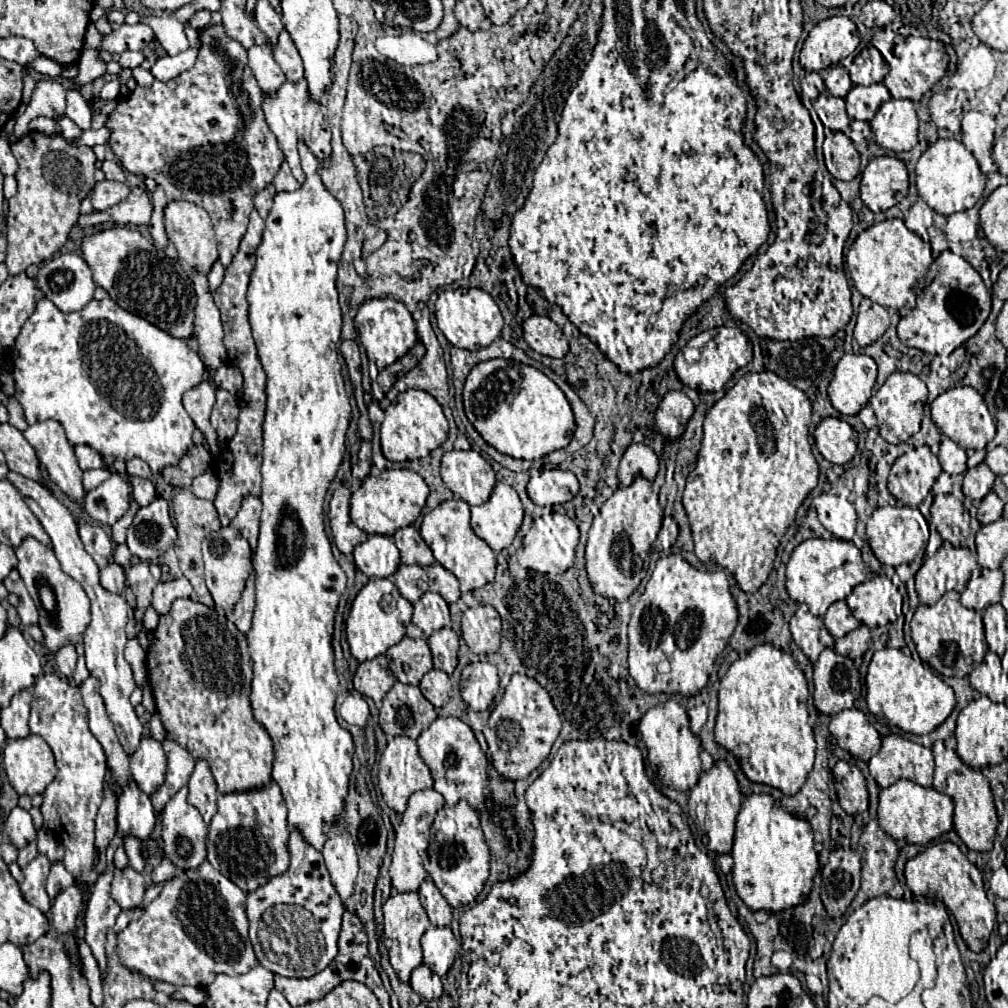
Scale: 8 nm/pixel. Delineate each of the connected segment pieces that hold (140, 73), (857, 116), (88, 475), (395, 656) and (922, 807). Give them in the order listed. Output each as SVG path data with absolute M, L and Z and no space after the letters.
M135 68L133 70L133 78L137 80L137 84L139 86L143 86L143 88L149 88L151 84L153 84L153 76L151 76L151 72L149 70L145 70L145 68Z
M871 84L871 86L853 86L847 94L847 114L853 120L869 122L879 106L891 98L885 84Z
M97 468L97 470L85 470L83 472L83 486L85 490L93 490L97 488L103 480L107 480L111 476L111 472L107 468Z
M405 636L399 644L391 646L385 656L389 660L391 672L403 684L419 684L425 672L433 668L431 650L425 640L413 640Z
M899 780L879 794L879 826L899 844L929 844L953 828L953 800L933 788L923 788L911 780Z

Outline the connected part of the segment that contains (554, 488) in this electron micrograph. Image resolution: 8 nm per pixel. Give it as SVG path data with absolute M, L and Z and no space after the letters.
M569 470L535 472L527 484L529 498L539 506L555 506L569 502L579 492L579 482Z

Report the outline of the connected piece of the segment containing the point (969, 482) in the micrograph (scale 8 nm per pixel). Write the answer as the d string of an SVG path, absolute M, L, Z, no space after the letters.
M981 462L975 468L969 468L963 478L963 494L969 500L981 500L985 494L991 492L995 482L995 474L987 468L985 462Z

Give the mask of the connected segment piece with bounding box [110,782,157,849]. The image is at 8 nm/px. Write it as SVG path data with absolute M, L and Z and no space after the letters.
M135 782L123 790L117 804L117 834L110 844L116 849L123 843L125 834L133 834L141 840L147 840L155 828L157 814L147 794L143 794Z

